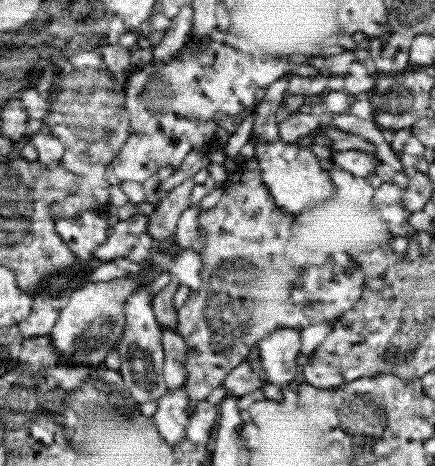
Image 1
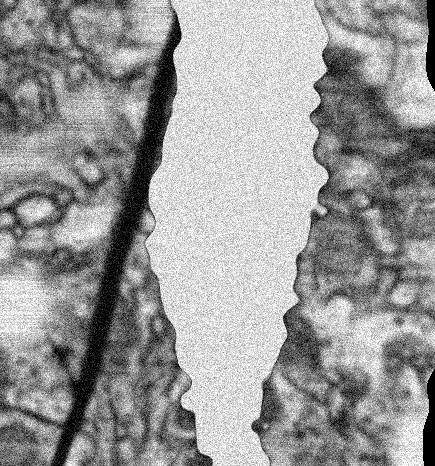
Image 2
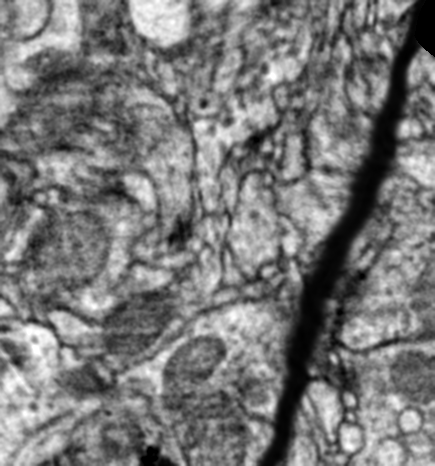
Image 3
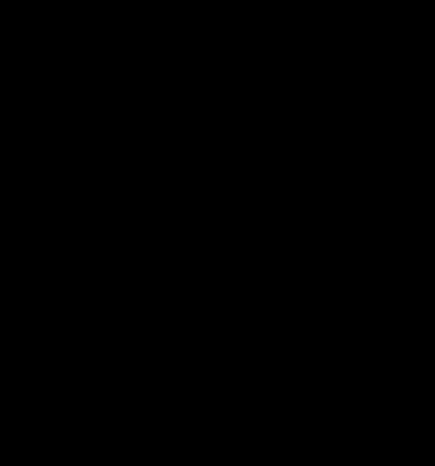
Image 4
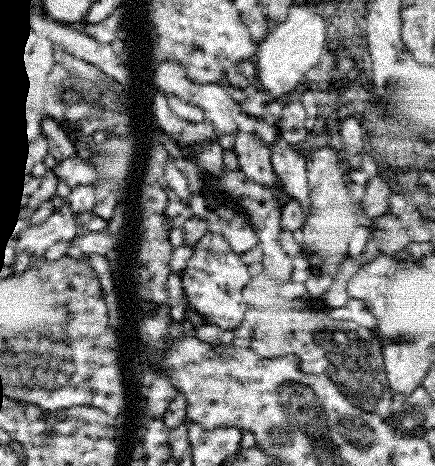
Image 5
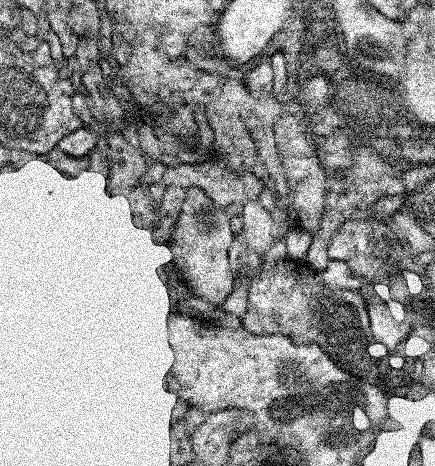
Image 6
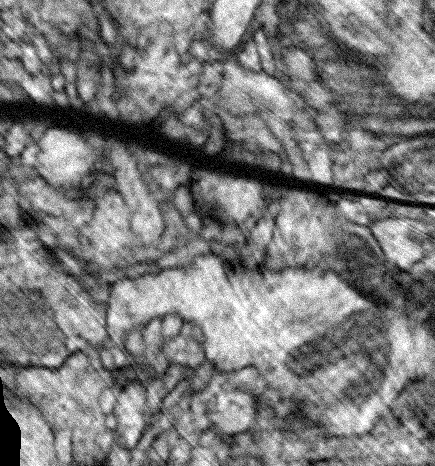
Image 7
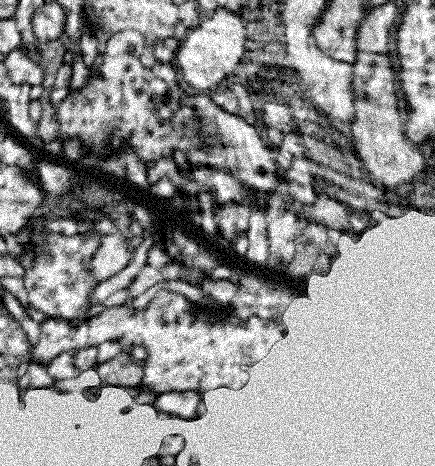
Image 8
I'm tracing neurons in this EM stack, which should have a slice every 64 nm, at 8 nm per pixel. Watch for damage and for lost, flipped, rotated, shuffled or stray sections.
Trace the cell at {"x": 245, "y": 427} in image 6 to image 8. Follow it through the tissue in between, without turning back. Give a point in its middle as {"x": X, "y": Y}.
{"x": 183, "y": 403}

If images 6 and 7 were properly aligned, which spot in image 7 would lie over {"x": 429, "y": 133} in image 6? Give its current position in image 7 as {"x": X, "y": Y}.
{"x": 420, "y": 108}

